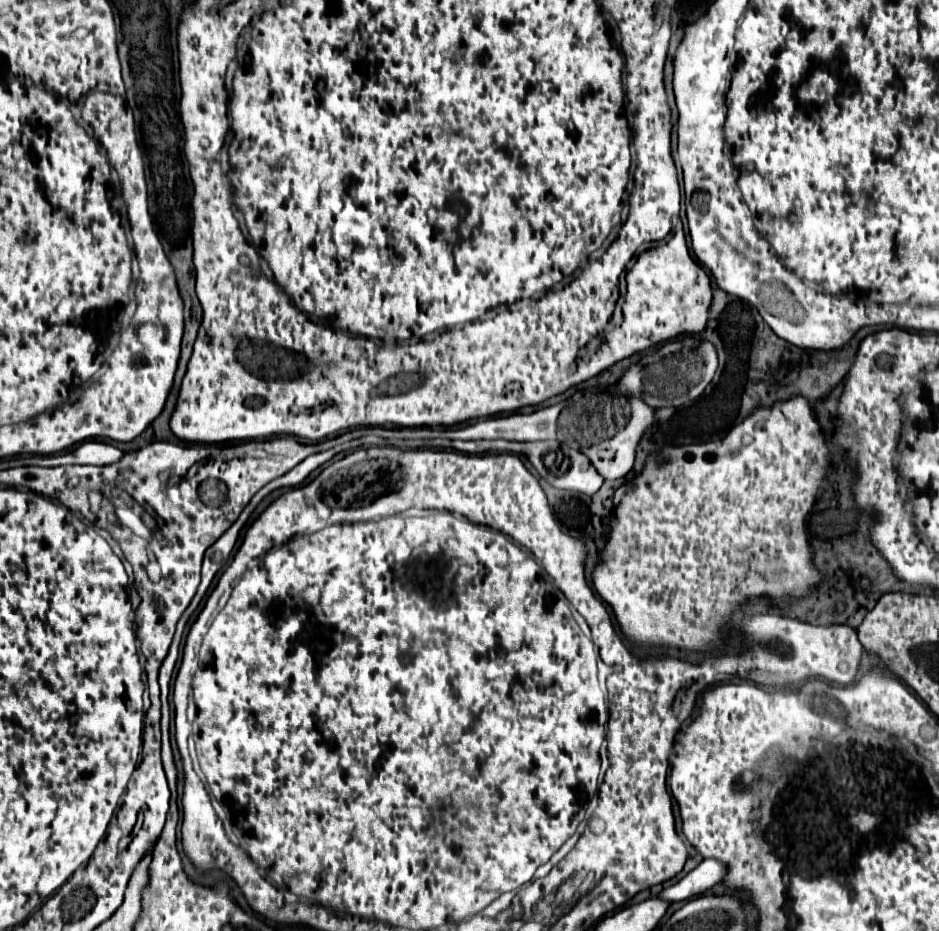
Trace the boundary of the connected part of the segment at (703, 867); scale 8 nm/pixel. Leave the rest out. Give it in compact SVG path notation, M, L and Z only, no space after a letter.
M707 858L695 870L691 870L681 882L665 888L659 896L667 902L679 902L679 900L695 898L695 896L705 894L715 884L723 882L725 874L727 874L727 868L723 862L719 862L715 858Z

